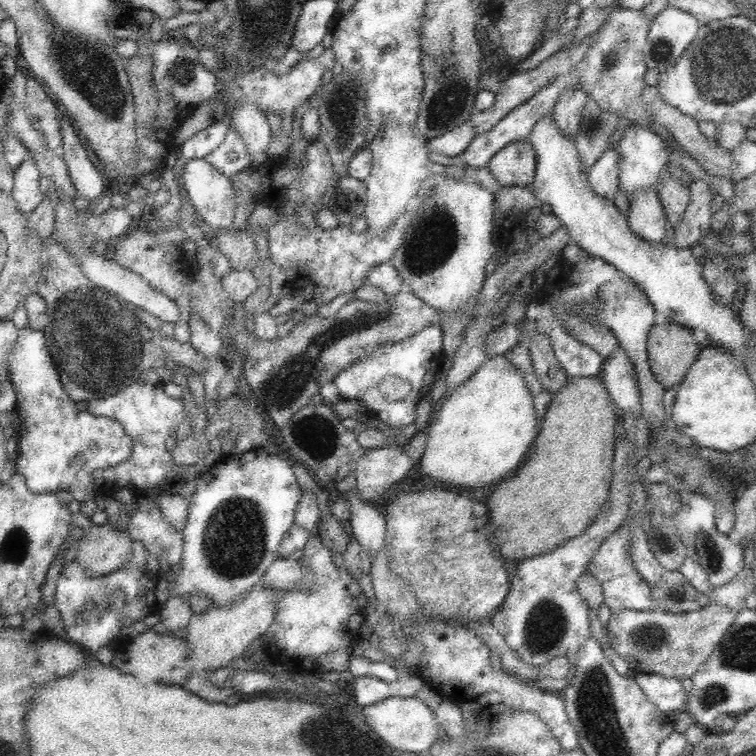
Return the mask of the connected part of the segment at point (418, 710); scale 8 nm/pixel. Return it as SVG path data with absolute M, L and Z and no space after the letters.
M424 694L414 697L389 696L376 704L359 708L365 722L382 740L400 752L424 752L438 740L438 723L434 716L433 704L424 700Z

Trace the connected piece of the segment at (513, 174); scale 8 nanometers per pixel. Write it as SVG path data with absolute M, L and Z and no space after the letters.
M527 138L506 144L488 164L502 187L528 186L533 183L538 156Z

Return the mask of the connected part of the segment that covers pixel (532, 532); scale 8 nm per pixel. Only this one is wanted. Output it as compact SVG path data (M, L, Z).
M601 376L569 377L566 384L552 394L528 456L512 478L502 480L494 488L486 504L487 528L490 529L492 544L498 556L518 562L542 556L558 546L568 544L576 536L582 536L590 528L590 524L601 514L609 500L609 482L617 440L614 425L618 415L614 411Z

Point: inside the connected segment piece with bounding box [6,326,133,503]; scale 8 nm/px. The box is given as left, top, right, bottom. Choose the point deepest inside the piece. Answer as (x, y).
(60, 447)

